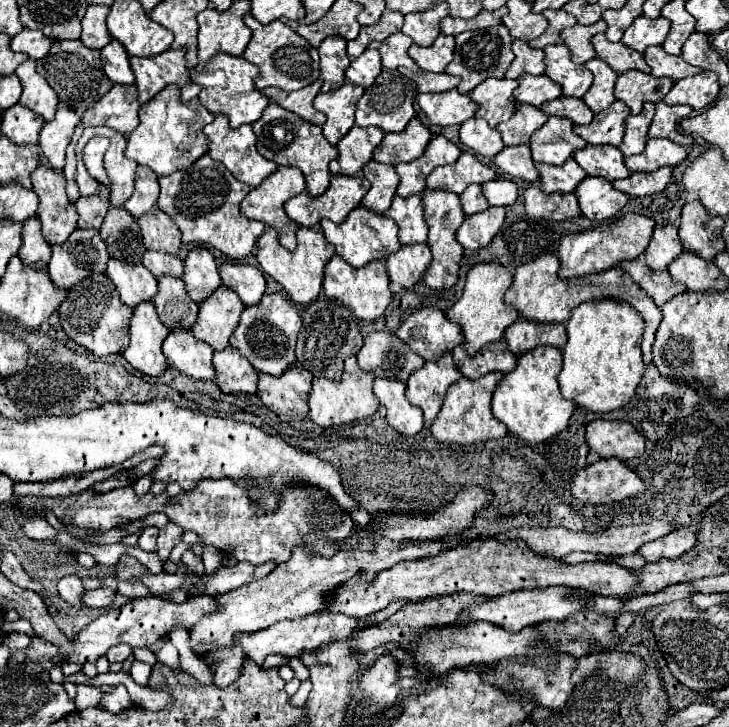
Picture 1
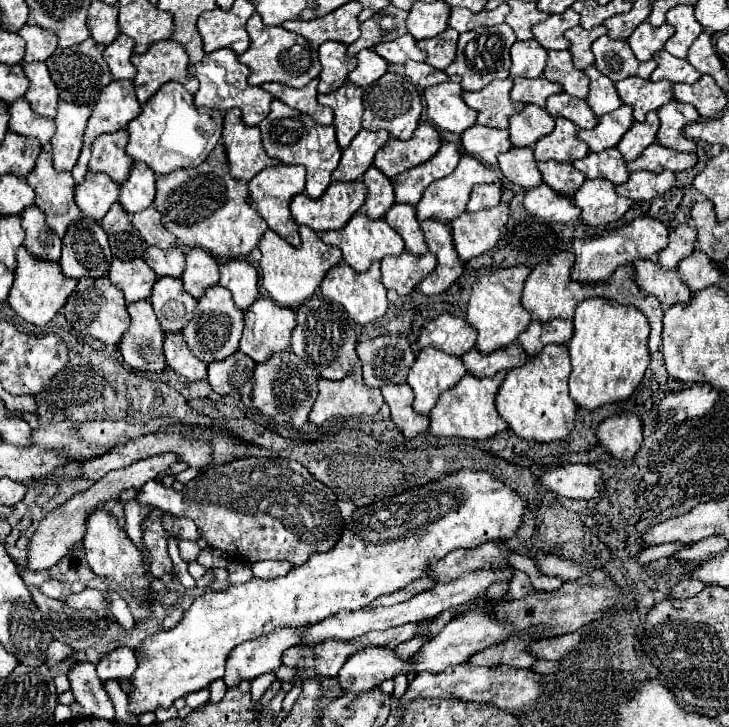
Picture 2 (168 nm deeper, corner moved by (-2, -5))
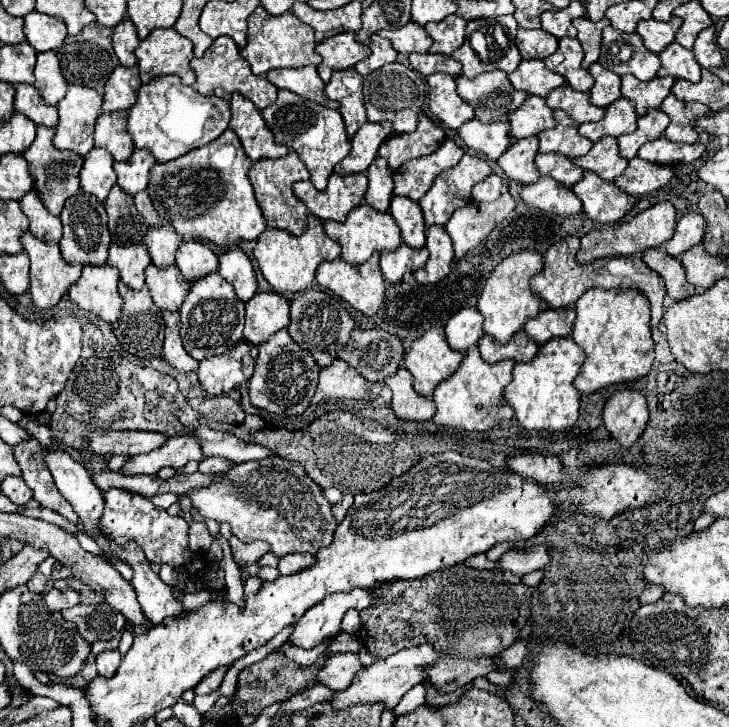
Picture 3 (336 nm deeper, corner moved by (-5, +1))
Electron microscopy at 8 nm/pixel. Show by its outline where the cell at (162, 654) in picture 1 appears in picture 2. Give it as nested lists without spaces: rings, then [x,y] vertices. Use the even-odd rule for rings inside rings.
[[[202,689],[202,691],[186,695],[186,703],[196,709],[196,707],[202,707],[208,701],[208,697],[210,697],[210,689]]]

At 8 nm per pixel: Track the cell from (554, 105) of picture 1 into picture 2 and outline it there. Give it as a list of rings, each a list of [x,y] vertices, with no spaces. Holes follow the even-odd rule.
[[[558,93],[558,95],[548,97],[546,111],[552,117],[570,119],[578,129],[592,129],[598,121],[584,99],[576,99],[576,97],[566,95],[566,93]]]

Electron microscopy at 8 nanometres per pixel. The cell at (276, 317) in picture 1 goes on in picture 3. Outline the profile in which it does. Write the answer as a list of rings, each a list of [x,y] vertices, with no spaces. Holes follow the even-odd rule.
[[[257,293],[245,307],[245,339],[251,345],[265,343],[271,335],[289,325],[289,301],[279,293]]]

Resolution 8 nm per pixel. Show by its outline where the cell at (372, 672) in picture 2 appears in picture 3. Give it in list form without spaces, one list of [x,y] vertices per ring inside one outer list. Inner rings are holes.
[[[337,653],[337,657],[329,657],[329,665],[325,665],[325,669],[321,669],[321,681],[323,685],[335,689],[335,691],[343,691],[351,685],[353,677],[365,669],[365,665],[361,663],[357,653]]]

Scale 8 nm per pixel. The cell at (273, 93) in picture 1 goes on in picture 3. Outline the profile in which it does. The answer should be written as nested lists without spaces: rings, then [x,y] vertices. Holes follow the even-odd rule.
[[[313,65],[301,67],[301,69],[273,69],[267,73],[267,79],[277,87],[277,89],[287,89],[293,91],[309,101],[315,101],[319,105],[325,105],[329,109],[339,109],[337,101],[331,101],[325,97],[323,87],[325,83],[319,79],[317,69]]]

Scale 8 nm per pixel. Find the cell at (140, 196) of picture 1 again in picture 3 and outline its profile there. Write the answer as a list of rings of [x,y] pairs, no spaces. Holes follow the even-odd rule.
[[[135,149],[129,161],[115,163],[115,173],[117,173],[117,185],[127,193],[127,195],[137,195],[139,191],[147,189],[149,185],[149,173],[153,167],[155,159],[149,151],[145,149]]]

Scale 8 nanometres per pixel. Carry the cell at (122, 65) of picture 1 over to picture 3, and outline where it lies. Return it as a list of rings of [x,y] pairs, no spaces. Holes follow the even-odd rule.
[[[125,19],[121,21],[115,31],[113,31],[113,49],[115,49],[115,55],[119,57],[119,63],[123,67],[133,67],[137,65],[137,59],[133,55],[133,51],[137,49],[139,45],[139,37],[137,37],[137,31],[135,31],[135,25]]]

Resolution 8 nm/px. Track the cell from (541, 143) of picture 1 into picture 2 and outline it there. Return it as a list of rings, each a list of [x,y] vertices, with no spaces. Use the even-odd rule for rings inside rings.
[[[564,117],[556,119],[556,127],[534,145],[536,161],[576,161],[588,153],[586,143],[576,137],[576,125]]]

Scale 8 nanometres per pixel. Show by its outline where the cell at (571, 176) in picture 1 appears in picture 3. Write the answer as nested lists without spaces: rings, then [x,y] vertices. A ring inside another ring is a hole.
[[[539,153],[535,157],[535,165],[543,175],[557,179],[565,187],[573,187],[577,181],[583,179],[583,171],[561,153],[545,153],[545,155]]]

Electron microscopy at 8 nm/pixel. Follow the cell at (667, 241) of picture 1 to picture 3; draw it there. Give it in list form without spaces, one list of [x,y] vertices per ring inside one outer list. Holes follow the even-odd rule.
[[[689,213],[689,215],[683,215],[679,221],[677,221],[677,227],[675,227],[675,235],[663,245],[665,251],[671,255],[671,257],[679,257],[681,253],[685,253],[687,249],[691,249],[693,245],[701,243],[703,235],[705,235],[705,219],[703,215],[699,213]]]

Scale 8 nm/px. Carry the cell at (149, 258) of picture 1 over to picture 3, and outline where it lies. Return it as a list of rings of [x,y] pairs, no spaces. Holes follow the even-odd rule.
[[[157,227],[157,229],[149,229],[143,241],[149,249],[153,265],[165,269],[175,265],[175,255],[179,245],[183,243],[183,237],[173,227]]]

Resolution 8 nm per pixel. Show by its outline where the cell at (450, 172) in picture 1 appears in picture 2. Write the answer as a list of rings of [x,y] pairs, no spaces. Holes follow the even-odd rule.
[[[464,155],[464,157],[460,159],[458,167],[452,171],[450,177],[442,177],[440,181],[432,181],[432,183],[426,187],[420,203],[416,205],[416,217],[418,217],[420,221],[436,219],[436,221],[450,223],[452,219],[460,217],[460,215],[466,211],[468,195],[470,195],[470,191],[472,191],[474,185],[478,185],[478,183],[496,183],[496,181],[498,181],[498,177],[496,177],[494,171],[490,171],[488,167],[484,167],[478,159],[474,159],[474,157],[470,157],[470,155]]]

